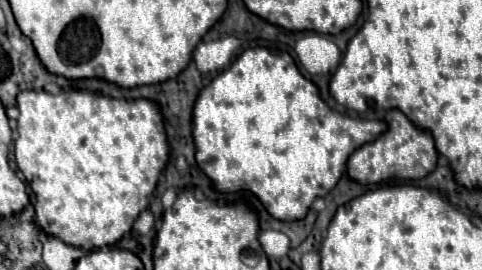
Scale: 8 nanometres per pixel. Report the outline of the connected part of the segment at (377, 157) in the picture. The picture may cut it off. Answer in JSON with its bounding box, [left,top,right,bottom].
[347,108,439,184]

